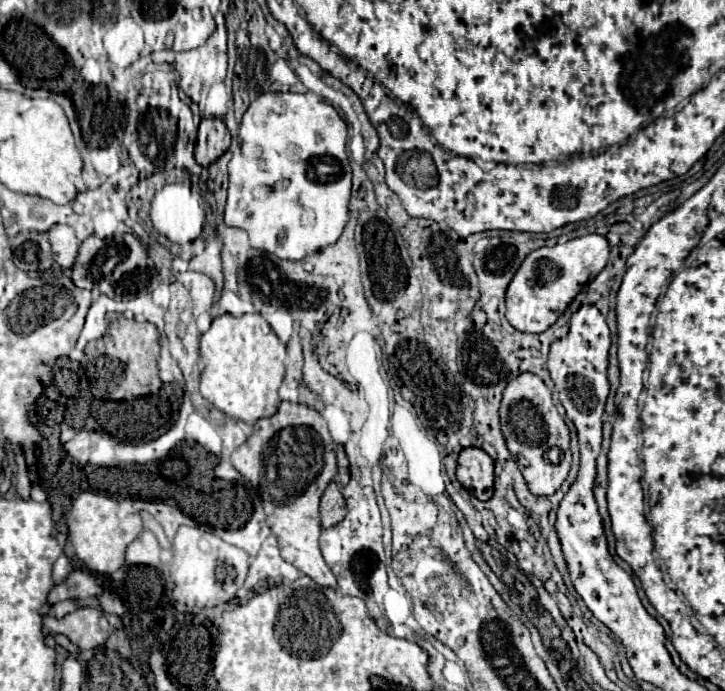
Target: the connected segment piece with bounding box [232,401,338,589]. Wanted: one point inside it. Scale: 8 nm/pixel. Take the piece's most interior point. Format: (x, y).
(289, 458)

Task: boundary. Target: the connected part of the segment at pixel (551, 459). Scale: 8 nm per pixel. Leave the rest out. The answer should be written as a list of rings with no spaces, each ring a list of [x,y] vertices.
[[[522,373],[514,377],[504,393],[500,403],[500,429],[506,439],[506,445],[512,457],[522,471],[530,493],[534,495],[552,495],[570,471],[570,433],[564,419],[558,415],[550,389],[534,373]]]

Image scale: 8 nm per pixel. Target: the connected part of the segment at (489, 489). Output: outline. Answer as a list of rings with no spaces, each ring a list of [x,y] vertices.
[[[478,447],[462,449],[456,477],[480,501],[488,501],[494,493],[494,461]]]

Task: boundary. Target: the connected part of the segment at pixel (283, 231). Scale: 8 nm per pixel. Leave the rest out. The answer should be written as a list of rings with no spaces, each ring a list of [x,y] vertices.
[[[262,93],[256,101],[250,103],[250,107],[246,109],[242,123],[240,123],[240,133],[238,133],[238,141],[240,141],[240,151],[236,151],[228,163],[228,175],[230,175],[230,185],[228,185],[228,201],[226,201],[226,209],[224,209],[224,223],[228,227],[236,227],[248,233],[250,237],[250,245],[254,249],[262,249],[268,251],[272,255],[278,255],[280,259],[286,261],[300,261],[310,253],[316,253],[332,243],[336,243],[348,223],[348,201],[350,201],[350,187],[352,187],[352,169],[348,163],[348,153],[346,153],[346,137],[348,137],[348,129],[346,123],[342,121],[342,117],[338,115],[338,111],[322,99],[312,99],[308,95],[302,93]]]

